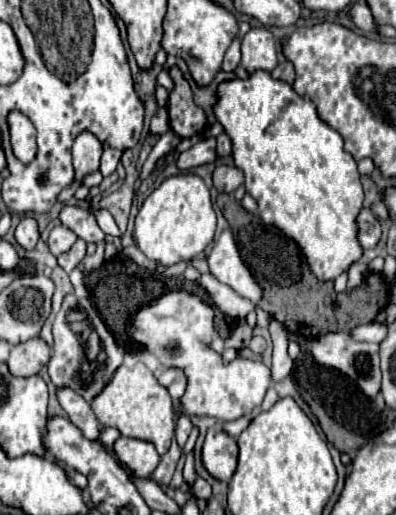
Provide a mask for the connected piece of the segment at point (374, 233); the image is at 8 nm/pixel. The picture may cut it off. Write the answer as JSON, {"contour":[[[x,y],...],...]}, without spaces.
{"contour":[[[362,209],[358,213],[358,241],[364,249],[372,249],[380,239],[380,223],[372,211]]]}

